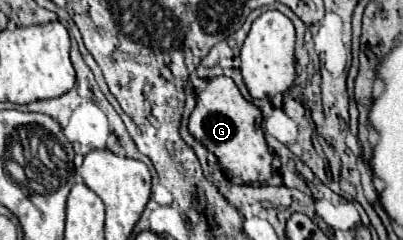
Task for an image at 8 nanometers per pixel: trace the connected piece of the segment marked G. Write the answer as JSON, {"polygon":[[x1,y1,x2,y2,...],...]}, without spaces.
{"polygon":[[219,76,211,78,207,88,197,96,197,106,189,118,189,130,209,152,217,156,223,170,241,178,245,184,263,184,273,176,273,154,269,152,265,134,257,120,261,120,261,110,241,96,231,78]]}

